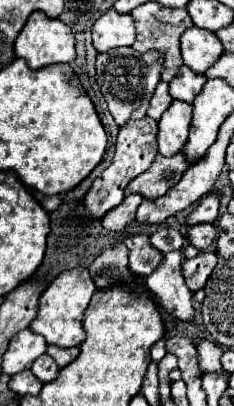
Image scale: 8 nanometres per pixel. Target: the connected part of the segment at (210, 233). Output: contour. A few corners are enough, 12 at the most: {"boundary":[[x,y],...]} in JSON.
{"boundary":[[212,223],[188,229],[188,237],[198,251],[206,251],[216,239]]}

